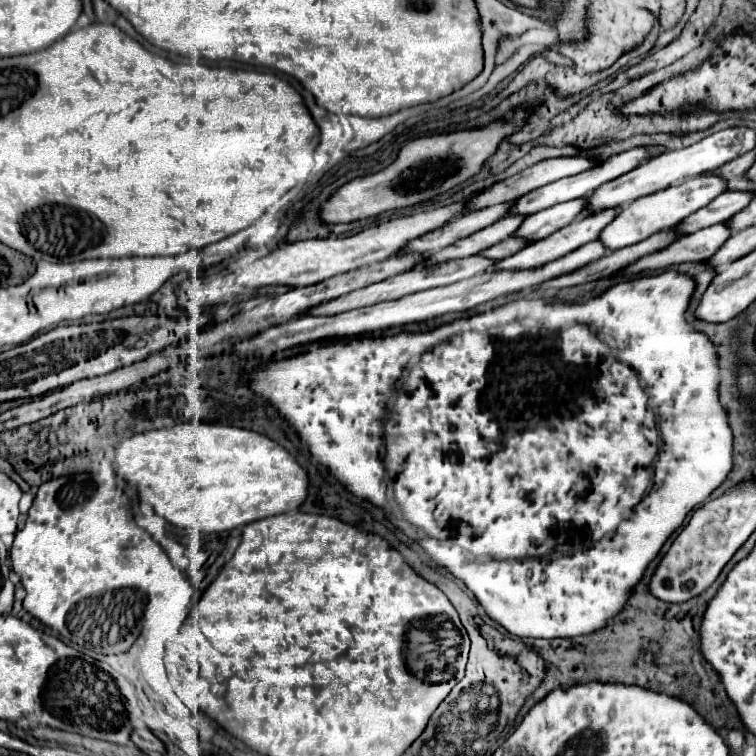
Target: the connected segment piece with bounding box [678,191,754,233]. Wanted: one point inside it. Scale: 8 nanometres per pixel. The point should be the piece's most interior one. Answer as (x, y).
(729, 203)

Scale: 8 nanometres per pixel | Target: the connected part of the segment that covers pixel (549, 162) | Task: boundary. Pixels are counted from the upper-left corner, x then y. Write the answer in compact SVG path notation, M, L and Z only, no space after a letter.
M574 155L574 157L552 157L552 159L544 159L528 169L524 169L522 173L498 181L492 187L484 189L480 195L476 195L468 207L470 209L482 209L488 205L496 205L496 203L504 203L504 201L512 201L514 197L522 197L542 185L548 185L552 181L558 181L562 177L570 177L576 173L582 173L586 169L592 169L592 165L596 165L596 157L584 157L584 155Z

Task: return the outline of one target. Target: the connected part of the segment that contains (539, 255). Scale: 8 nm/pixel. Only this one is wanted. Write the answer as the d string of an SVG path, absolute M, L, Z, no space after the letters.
M618 209L592 211L592 213L588 213L586 217L572 221L572 225L568 225L568 227L564 227L564 229L560 229L560 231L548 235L546 239L540 239L540 241L534 241L532 245L526 245L520 253L502 259L494 269L534 269L534 267L542 267L544 263L554 261L556 257L562 257L562 255L570 253L572 249L578 249L578 247L582 247L584 243L598 239L598 237L600 237L600 231L602 231L616 215L618 215Z

